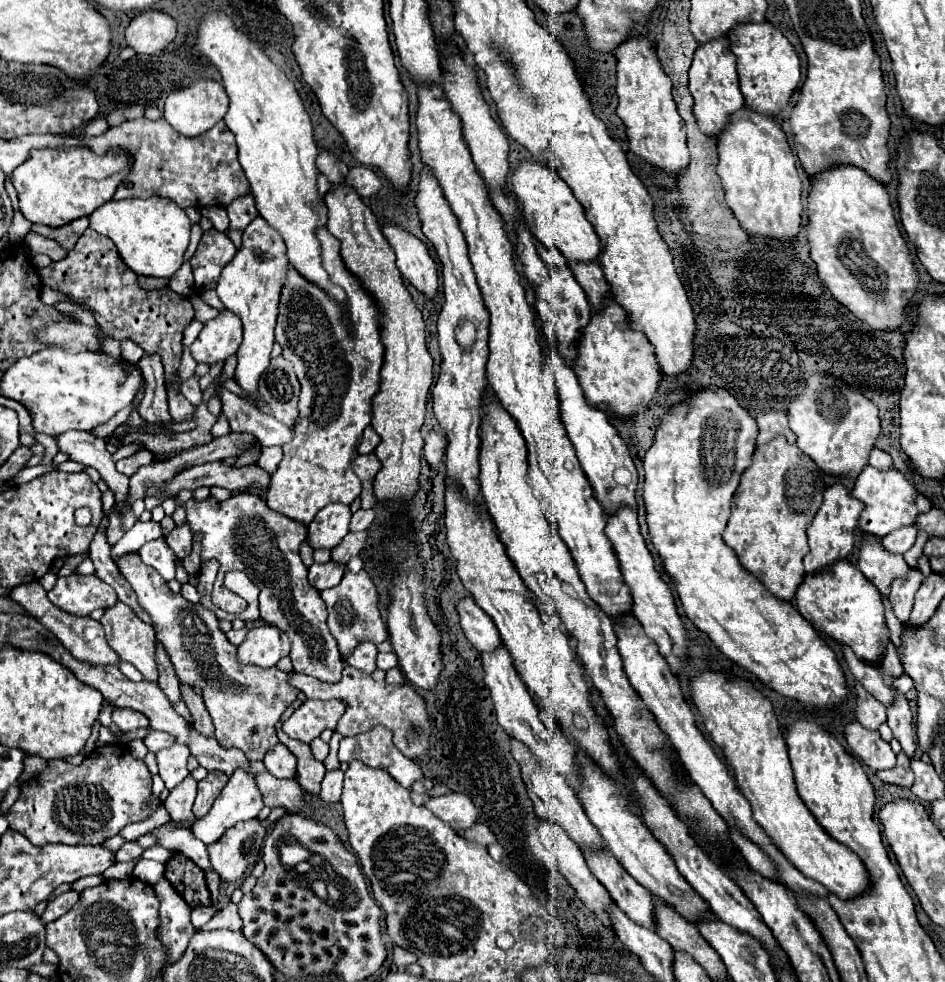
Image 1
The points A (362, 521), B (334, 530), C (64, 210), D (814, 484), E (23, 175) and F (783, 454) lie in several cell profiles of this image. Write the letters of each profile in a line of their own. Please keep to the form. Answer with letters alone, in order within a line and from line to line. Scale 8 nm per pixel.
A
B
C E
D F

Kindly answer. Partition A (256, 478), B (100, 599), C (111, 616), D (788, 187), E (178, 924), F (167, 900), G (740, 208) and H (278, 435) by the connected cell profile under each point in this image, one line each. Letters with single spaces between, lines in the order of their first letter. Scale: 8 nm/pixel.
A
B
C
D G
E F
H

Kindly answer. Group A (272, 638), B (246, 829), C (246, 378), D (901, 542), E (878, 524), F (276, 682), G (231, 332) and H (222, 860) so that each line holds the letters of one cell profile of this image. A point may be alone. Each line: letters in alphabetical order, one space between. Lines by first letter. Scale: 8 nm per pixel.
A
B H
C
D
E
F
G

